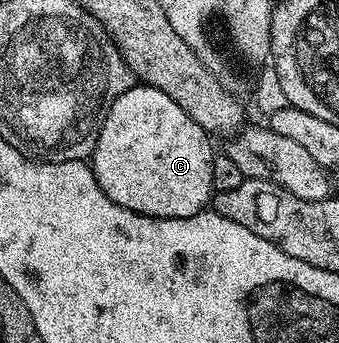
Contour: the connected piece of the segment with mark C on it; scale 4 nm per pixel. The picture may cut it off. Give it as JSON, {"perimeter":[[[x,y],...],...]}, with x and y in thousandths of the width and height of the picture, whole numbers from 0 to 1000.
{"perimeter":[[[416,239],[398,242],[330,297],[277,429],[271,499],[295,554],[354,601],[407,618],[416,630],[555,636],[599,615],[634,563],[625,542],[625,472],[637,452],[622,399],[587,362],[566,356],[484,262],[460,262]]]}

